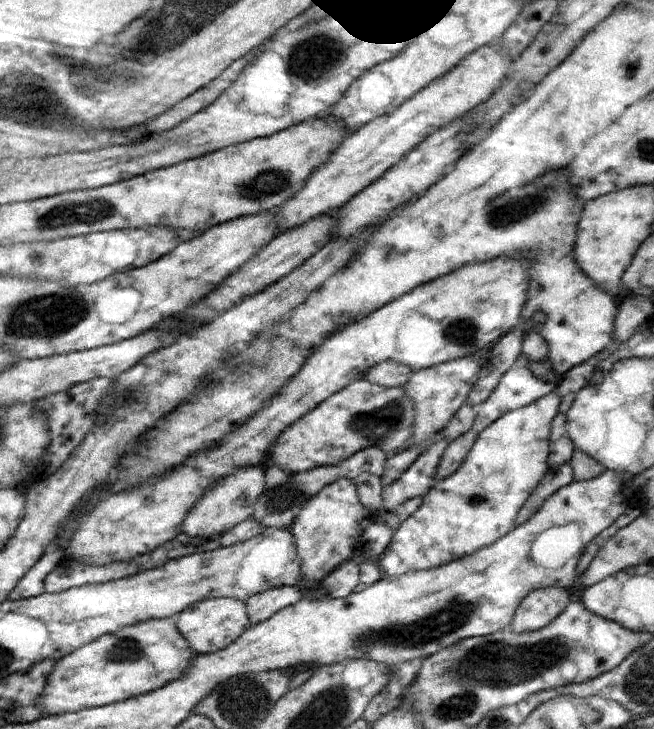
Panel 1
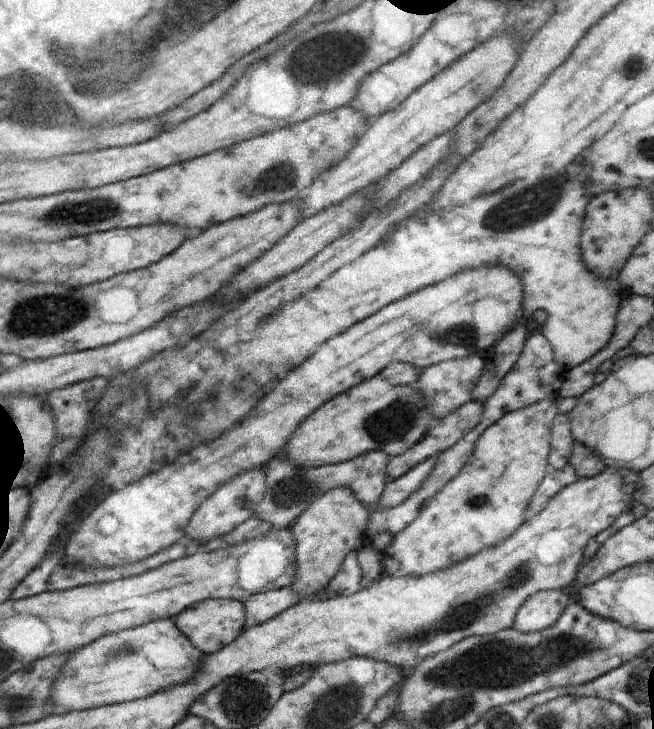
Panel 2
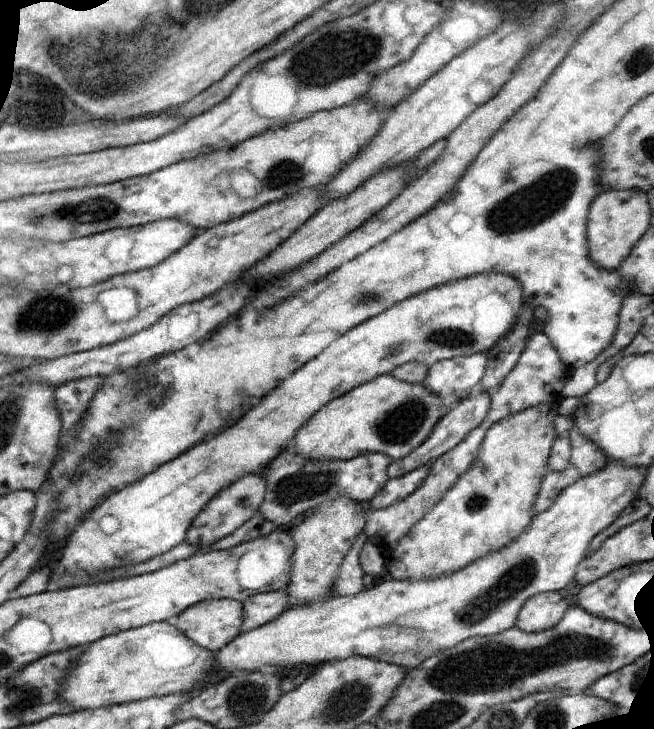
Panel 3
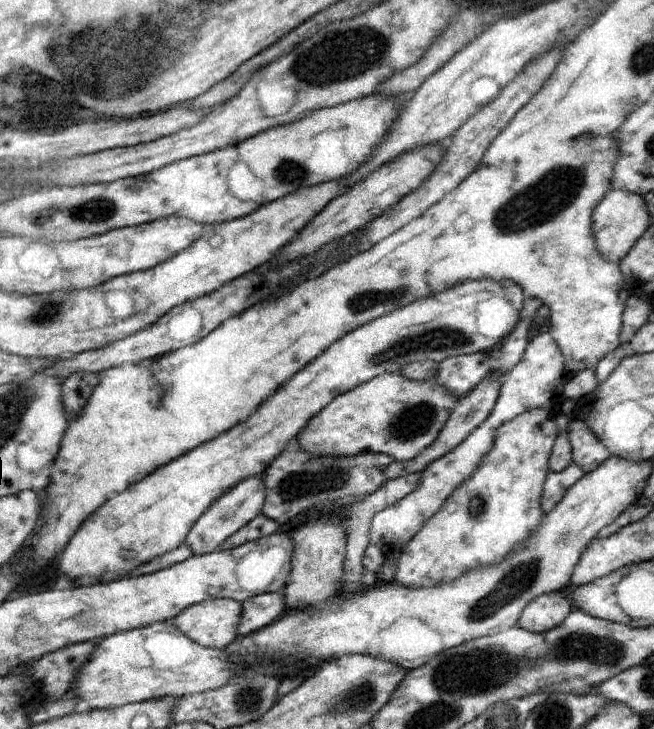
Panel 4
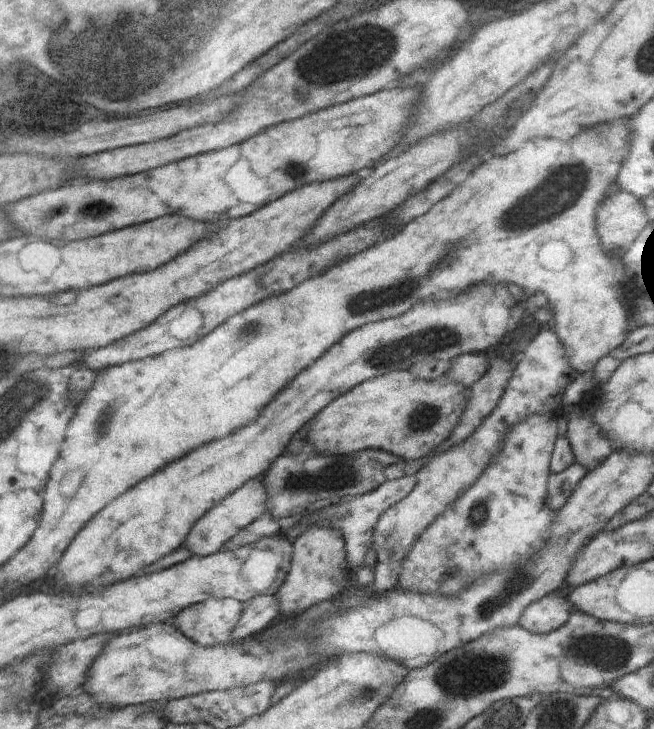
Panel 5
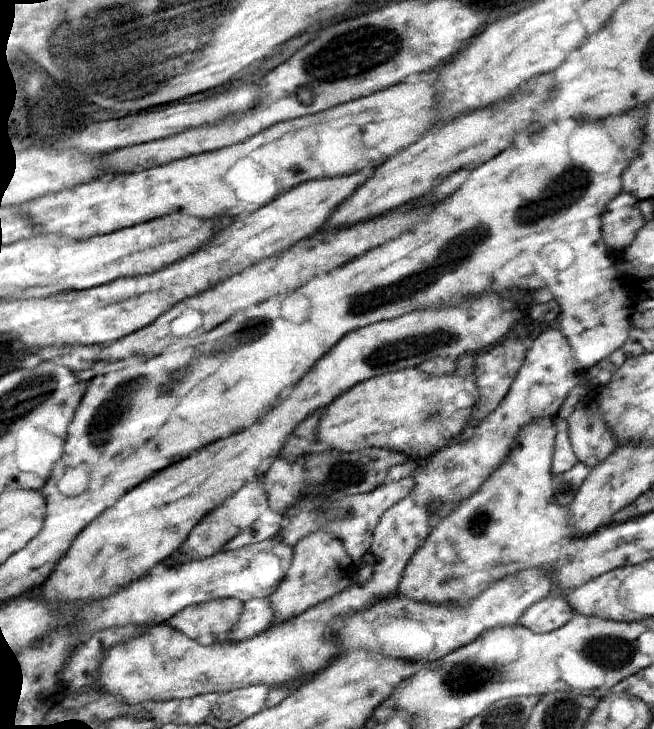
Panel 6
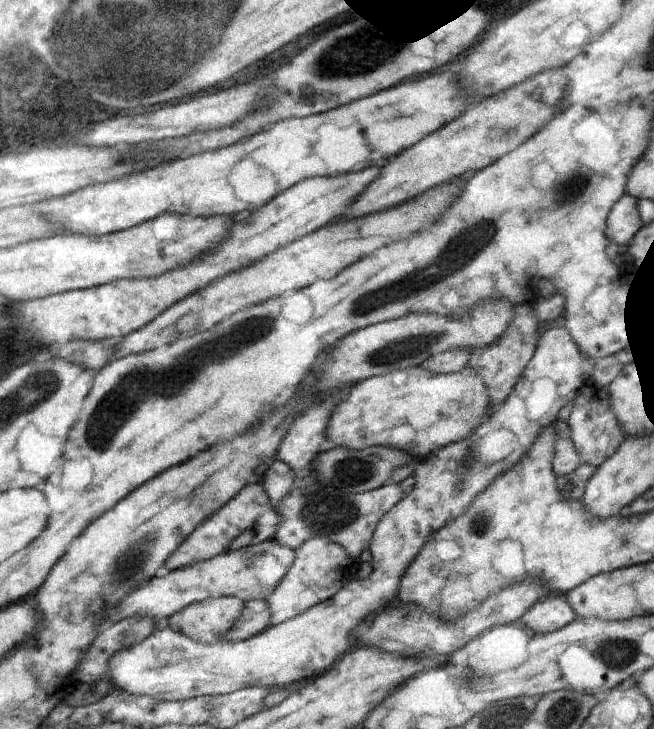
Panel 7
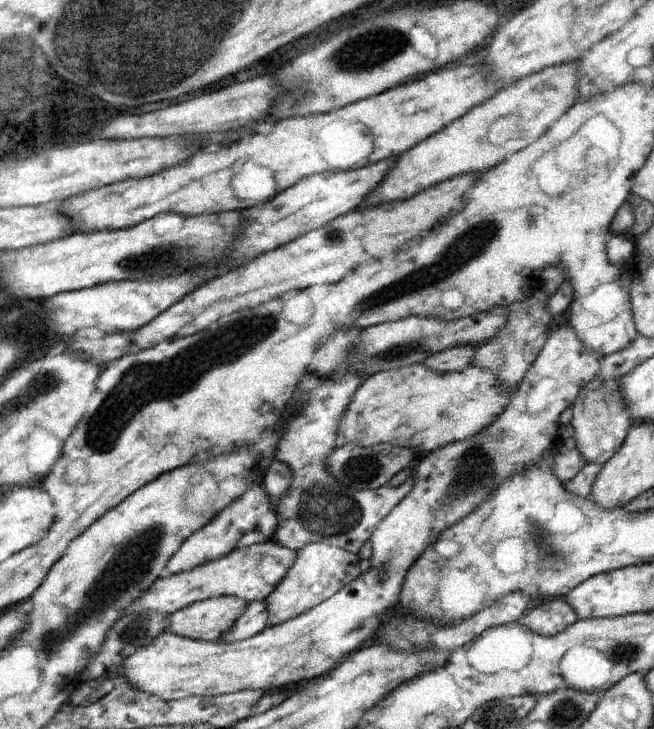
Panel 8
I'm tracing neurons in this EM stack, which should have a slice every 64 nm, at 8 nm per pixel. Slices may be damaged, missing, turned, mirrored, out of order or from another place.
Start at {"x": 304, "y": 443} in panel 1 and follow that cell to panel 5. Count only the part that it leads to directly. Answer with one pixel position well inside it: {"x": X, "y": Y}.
{"x": 412, "y": 417}

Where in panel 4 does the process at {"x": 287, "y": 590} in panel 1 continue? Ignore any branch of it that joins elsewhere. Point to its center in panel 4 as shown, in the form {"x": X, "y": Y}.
{"x": 259, "y": 612}

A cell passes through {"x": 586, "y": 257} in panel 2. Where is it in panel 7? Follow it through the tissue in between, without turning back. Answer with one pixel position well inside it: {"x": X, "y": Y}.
{"x": 623, "y": 222}

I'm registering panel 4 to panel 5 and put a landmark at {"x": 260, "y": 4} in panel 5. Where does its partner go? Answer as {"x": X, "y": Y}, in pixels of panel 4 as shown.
{"x": 260, "y": 4}

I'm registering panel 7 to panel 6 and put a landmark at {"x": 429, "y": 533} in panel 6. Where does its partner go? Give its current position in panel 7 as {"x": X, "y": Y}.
{"x": 429, "y": 533}

